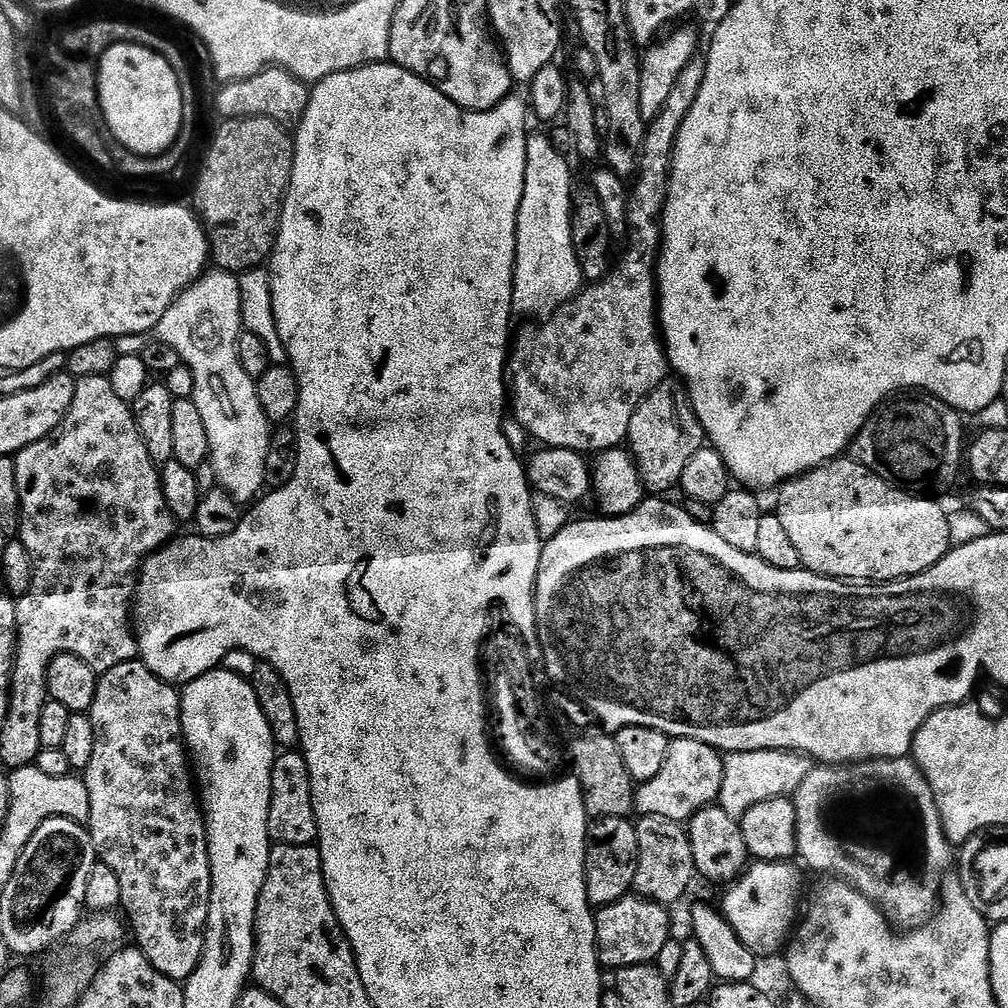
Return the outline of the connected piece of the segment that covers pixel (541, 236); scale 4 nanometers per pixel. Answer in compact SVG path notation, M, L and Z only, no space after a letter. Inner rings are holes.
M529 135L526 182L516 223L516 269L512 310L517 317L548 318L573 300L585 283L572 241L572 172L568 160L544 136Z

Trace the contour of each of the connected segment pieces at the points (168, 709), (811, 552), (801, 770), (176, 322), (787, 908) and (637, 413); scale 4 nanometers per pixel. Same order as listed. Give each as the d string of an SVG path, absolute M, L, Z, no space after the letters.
M137 658L127 660L118 666L114 666L109 672L103 673L97 679L96 693L92 703L92 725L94 726L94 755L90 757L90 766L83 769L82 779L86 790L90 790L90 818L87 822L87 830L92 835L92 845L96 851L96 859L101 864L110 866L118 883L122 885L122 898L120 908L130 925L130 932L136 935L135 947L158 970L158 974L166 974L166 978L177 982L187 982L190 974L198 966L198 962L204 953L204 930L208 926L210 914L210 894L212 893L212 867L210 866L210 854L208 853L208 828L204 824L204 813L198 803L198 792L194 787L194 776L190 771L190 756L186 751L184 733L180 730L180 697L171 683L161 680L144 665L144 661Z
M837 458L829 460L821 468L816 468L813 472L806 472L803 476L795 476L793 480L786 480L779 485L776 496L776 508L774 514L778 522L782 522L782 527L786 530L790 542L794 542L795 549L800 555L801 565L807 571L813 572L815 576L831 576L833 580L845 582L891 582L893 580L906 580L910 576L917 576L935 566L943 556L947 556L953 547L950 536L949 513L940 504L935 504L935 499L924 494L913 494L903 488L896 488L892 484L886 483L878 474L874 474L866 466L862 466L855 458Z
M754 750L753 752L730 752L724 756L722 790L718 806L730 814L730 818L741 820L746 810L779 796L791 797L812 772L813 761L802 752L795 750Z
M205 271L203 276L198 277L179 293L174 303L166 310L166 314L162 314L154 330L154 336L155 339L166 342L166 346L174 346L174 350L178 350L182 364L193 374L193 392L190 398L198 406L198 414L202 414L202 422L206 425L210 468L212 464L212 472L216 475L215 483L233 500L252 502L261 495L265 487L264 471L270 423L263 413L262 406L259 405L256 393L257 381L250 379L246 370L242 370L242 362L238 362L236 340L242 331L239 285L239 279L231 272Z
M786 860L752 862L727 887L729 889L720 904L720 911L744 946L756 957L779 953L789 943L797 927L804 880L794 865Z
M679 379L663 380L649 396L634 410L634 418L630 418L630 430L626 447L631 452L634 462L638 466L638 474L642 478L645 489L652 494L668 494L671 488L675 489L682 478L682 470L698 454L700 448L705 447L706 437L704 427L698 422L696 412L692 409L692 402L688 399L688 390Z

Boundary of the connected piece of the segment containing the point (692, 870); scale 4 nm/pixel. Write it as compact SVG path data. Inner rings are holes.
M640 816L635 825L638 834L638 870L632 883L635 895L656 904L673 906L687 894L692 879L698 876L687 827L681 821L657 816Z

